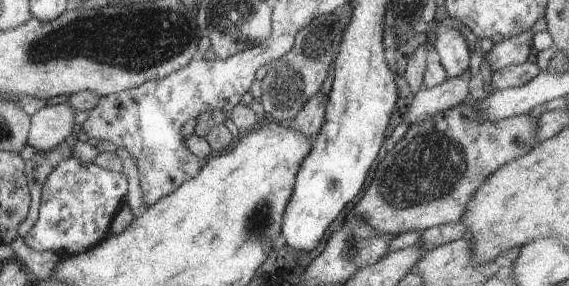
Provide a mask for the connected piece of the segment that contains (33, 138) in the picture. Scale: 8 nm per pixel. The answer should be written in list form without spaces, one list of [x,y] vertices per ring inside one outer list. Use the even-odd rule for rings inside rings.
[[[68,103],[48,105],[37,110],[32,117],[32,129],[28,133],[28,144],[43,152],[74,134],[76,111]]]

